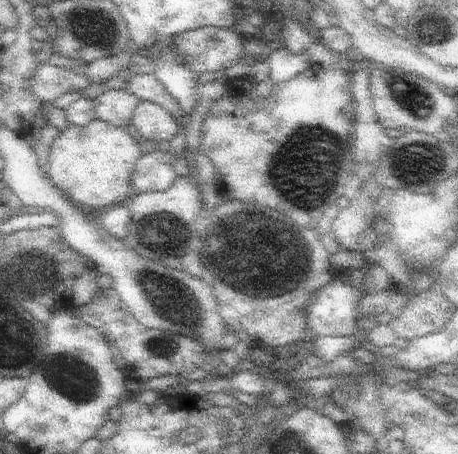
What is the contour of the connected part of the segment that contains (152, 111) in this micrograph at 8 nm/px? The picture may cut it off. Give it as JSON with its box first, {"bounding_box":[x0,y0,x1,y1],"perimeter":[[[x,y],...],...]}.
{"bounding_box":[131,102,177,142],"perimeter":[[[139,102],[133,110],[131,124],[143,140],[149,142],[171,142],[177,134],[177,122],[167,110],[151,102]]]}

